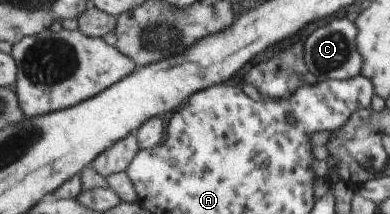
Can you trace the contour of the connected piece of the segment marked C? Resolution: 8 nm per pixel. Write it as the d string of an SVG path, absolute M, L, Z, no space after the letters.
M336 17L330 23L318 27L302 46L304 61L310 73L319 81L346 80L359 76L362 69L362 57L356 47L356 33L358 29L349 17Z

